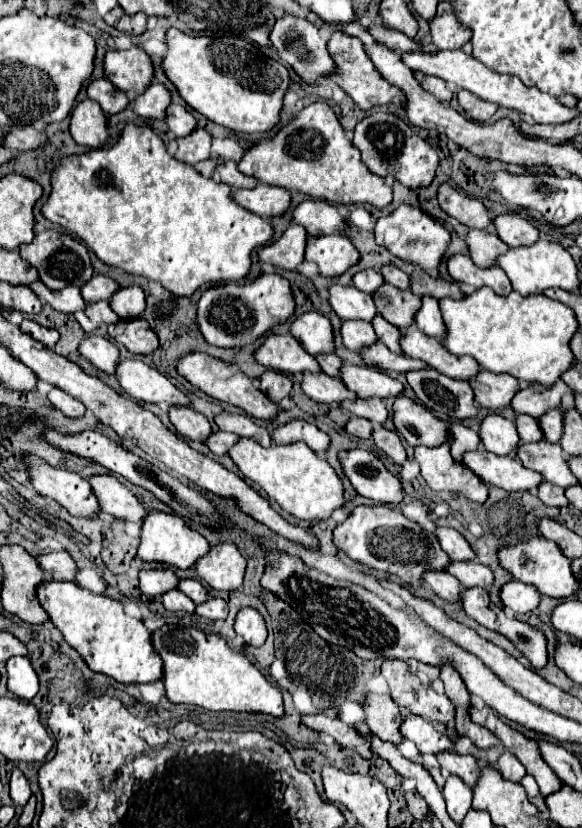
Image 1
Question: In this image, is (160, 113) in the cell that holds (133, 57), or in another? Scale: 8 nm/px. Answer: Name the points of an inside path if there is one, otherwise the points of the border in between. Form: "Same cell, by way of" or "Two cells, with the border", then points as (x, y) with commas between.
Two cells, with the border (132, 98), (139, 96), (140, 94), (143, 94), (148, 89), (148, 86), (150, 86), (150, 84), (154, 81)

